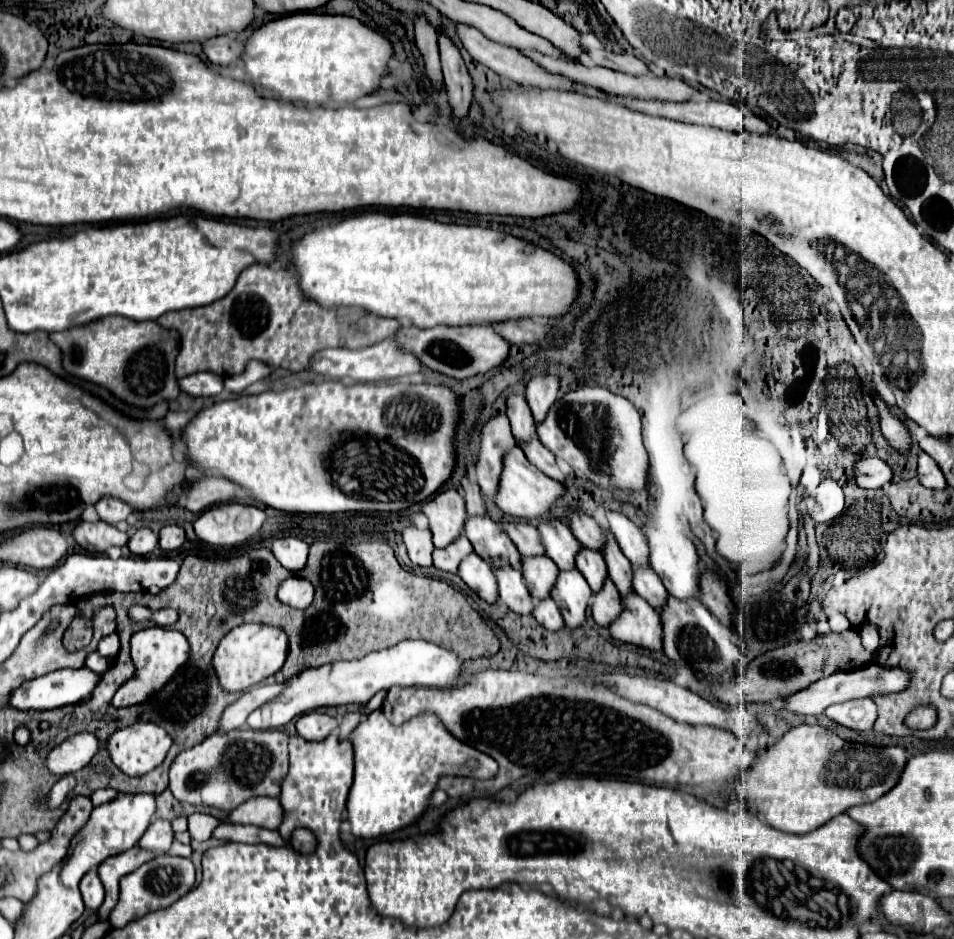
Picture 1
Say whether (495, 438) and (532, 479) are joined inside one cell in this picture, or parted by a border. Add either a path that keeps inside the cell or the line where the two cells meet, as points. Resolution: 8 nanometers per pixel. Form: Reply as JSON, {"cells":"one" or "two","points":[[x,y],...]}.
{"cells":"two","points":[[493,499],[498,493],[500,478],[503,474],[504,458],[517,445]]}

